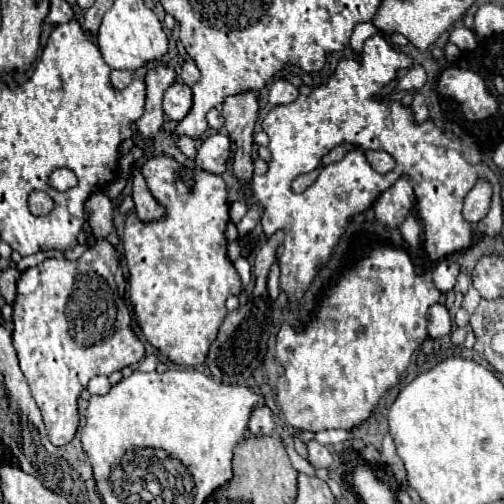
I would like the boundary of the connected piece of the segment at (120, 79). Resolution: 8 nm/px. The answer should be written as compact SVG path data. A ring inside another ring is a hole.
M113 71L111 73L111 83L117 87L117 89L123 89L127 87L131 81L133 81L135 73L133 71Z

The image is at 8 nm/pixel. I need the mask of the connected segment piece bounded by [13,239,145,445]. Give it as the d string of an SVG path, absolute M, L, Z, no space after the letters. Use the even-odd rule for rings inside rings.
M97 239L97 243L91 249L87 249L83 253L83 257L77 259L77 261L45 259L41 265L21 273L21 277L17 281L17 299L15 299L15 305L13 305L13 345L15 345L17 355L19 355L21 371L25 373L25 377L29 381L31 395L35 397L35 401L37 401L41 413L43 413L43 421L45 421L51 443L53 445L67 445L73 439L75 431L77 431L77 425L79 425L77 399L79 399L81 391L87 387L89 379L95 377L95 375L111 375L113 371L121 371L127 365L135 365L145 357L145 347L131 329L131 315L129 315L129 309L127 309L127 303L125 303L125 279L123 279L123 273L119 269L119 253L115 251L115 247L111 243L107 243L107 239Z

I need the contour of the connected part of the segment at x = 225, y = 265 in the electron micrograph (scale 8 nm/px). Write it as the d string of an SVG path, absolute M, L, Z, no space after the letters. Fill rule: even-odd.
M153 157L149 161L143 163L141 167L141 173L151 189L151 193L157 197L157 201L165 207L167 215L163 221L153 221L153 223L141 223L137 219L135 213L129 213L127 215L127 221L125 221L125 231L123 231L123 245L125 245L125 261L127 261L127 267L129 267L129 297L131 297L131 303L135 307L135 313L137 313L137 323L143 331L143 335L147 337L147 341L157 347L163 355L167 355L173 363L177 365L203 365L205 359L207 359L207 351L209 351L209 345L215 341L217 337L217 331L227 315L227 309L225 309L225 299L229 295L239 295L243 289L241 289L241 281L239 281L239 275L233 267L233 263L227 259L227 239L225 239L225 229L227 229L227 223L229 223L229 203L227 203L227 185L225 181L219 177L219 175L197 175L193 173L195 177L195 191L189 191L187 183L181 179L181 173L183 173L183 165L179 165L175 159L169 159L169 157Z

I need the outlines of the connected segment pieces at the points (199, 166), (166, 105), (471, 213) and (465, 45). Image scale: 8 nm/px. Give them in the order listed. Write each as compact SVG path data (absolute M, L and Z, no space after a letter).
M213 133L197 145L197 155L193 159L195 171L225 173L231 165L231 139L225 133Z
M173 83L163 97L163 111L169 119L181 121L191 109L191 87L183 83Z
M479 179L477 185L465 197L463 217L467 221L481 221L489 211L489 203L491 203L491 187L483 179Z
M463 25L453 27L453 31L449 33L449 41L453 45L457 45L461 51L473 51L477 47L477 37L473 31L465 29Z

